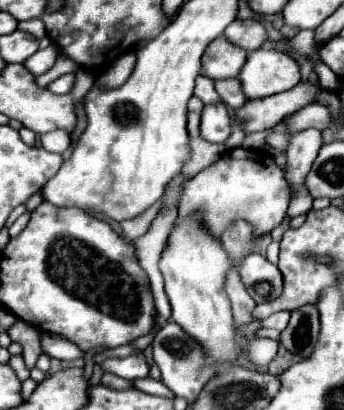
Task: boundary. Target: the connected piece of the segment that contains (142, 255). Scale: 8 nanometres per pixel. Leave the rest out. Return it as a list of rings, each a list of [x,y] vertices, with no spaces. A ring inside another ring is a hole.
[[[176,177],[166,193],[166,201],[164,201],[164,209],[158,213],[158,217],[152,221],[150,229],[134,241],[136,245],[136,257],[140,261],[140,267],[146,271],[148,279],[150,279],[150,289],[152,289],[152,297],[154,297],[154,305],[158,311],[158,317],[168,323],[170,321],[170,305],[168,305],[168,297],[164,293],[164,281],[158,269],[158,259],[160,253],[164,251],[168,233],[172,229],[174,219],[178,217],[178,211],[174,207],[176,199],[178,199],[178,191],[182,185],[182,177]]]

